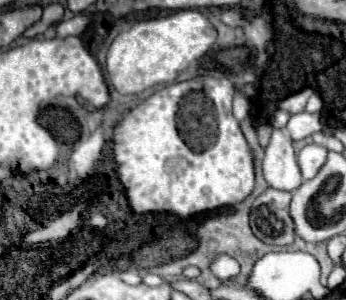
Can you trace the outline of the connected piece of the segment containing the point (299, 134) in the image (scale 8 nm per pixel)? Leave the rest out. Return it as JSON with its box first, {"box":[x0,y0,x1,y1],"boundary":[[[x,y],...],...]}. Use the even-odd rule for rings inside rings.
{"box":[286,112,322,140],"boundary":[[[300,112],[300,114],[294,114],[288,120],[286,130],[288,130],[288,134],[290,134],[292,140],[304,140],[304,138],[312,136],[314,132],[320,132],[322,130],[322,122],[320,122],[318,114]]]}

